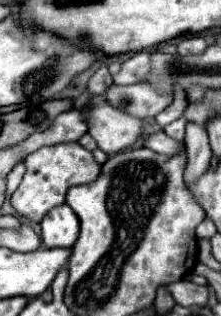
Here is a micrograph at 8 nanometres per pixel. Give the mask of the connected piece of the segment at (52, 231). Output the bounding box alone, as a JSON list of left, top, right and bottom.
[41,205,79,247]

